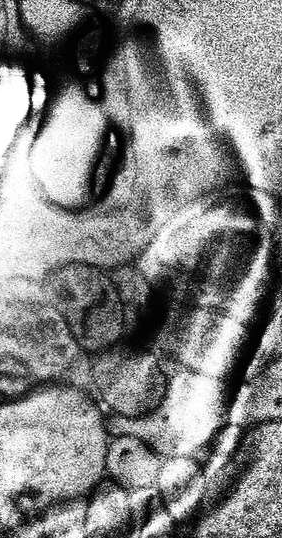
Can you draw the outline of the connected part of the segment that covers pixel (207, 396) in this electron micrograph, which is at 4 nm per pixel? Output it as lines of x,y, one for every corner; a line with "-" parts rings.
179,368
178,373
170,373
168,380
166,382
166,394
160,399
160,403
156,408
153,409
151,413
145,413
143,417
124,417
121,418
120,424
122,424
122,429
120,429
121,436
123,437
135,437
140,439
144,443
148,443
148,447
152,447
152,451
156,451
159,457
171,457
172,455
198,455
201,454
201,449
204,450
211,444
213,437
218,431
220,431
223,424
228,421
228,415
226,415
226,389
224,386
223,378
213,377
212,375
200,375
196,371
188,371
187,369

